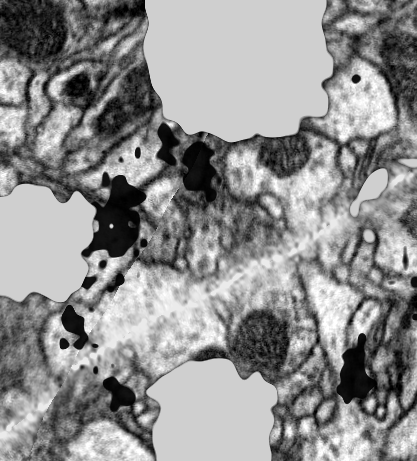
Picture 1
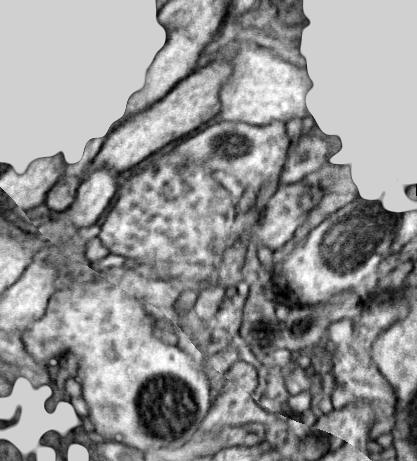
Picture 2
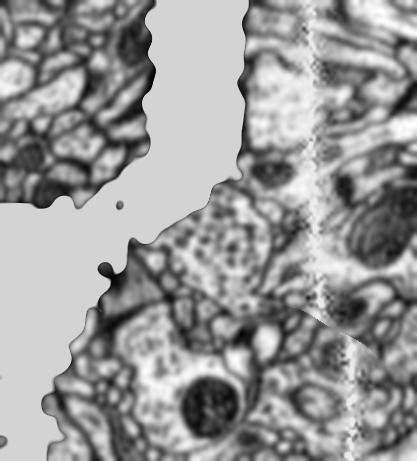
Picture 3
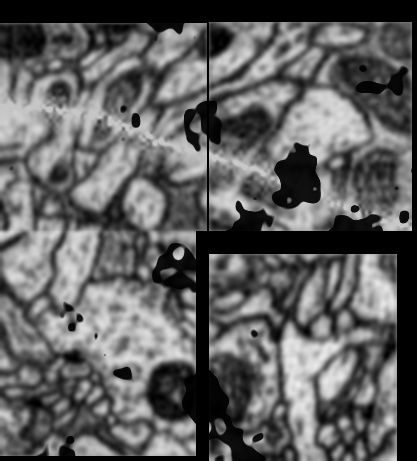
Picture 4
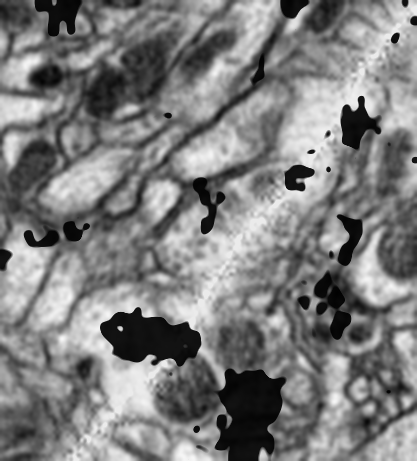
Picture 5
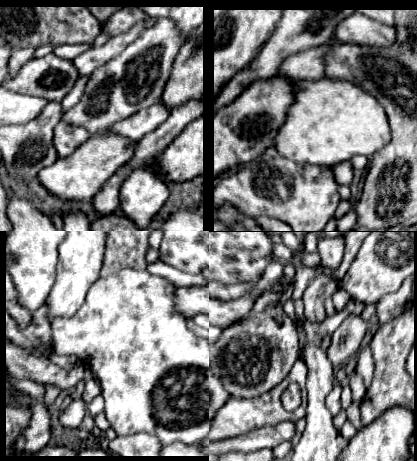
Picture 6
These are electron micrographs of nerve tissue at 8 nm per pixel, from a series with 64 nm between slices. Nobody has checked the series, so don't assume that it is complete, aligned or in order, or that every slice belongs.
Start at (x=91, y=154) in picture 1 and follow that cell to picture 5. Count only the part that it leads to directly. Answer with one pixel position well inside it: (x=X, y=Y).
(x=77, y=134)

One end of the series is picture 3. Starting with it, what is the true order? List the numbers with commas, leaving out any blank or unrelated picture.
3, 2, 5, 6, 4, 1

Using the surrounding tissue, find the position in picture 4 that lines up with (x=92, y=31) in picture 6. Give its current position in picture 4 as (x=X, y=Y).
(x=86, y=46)

